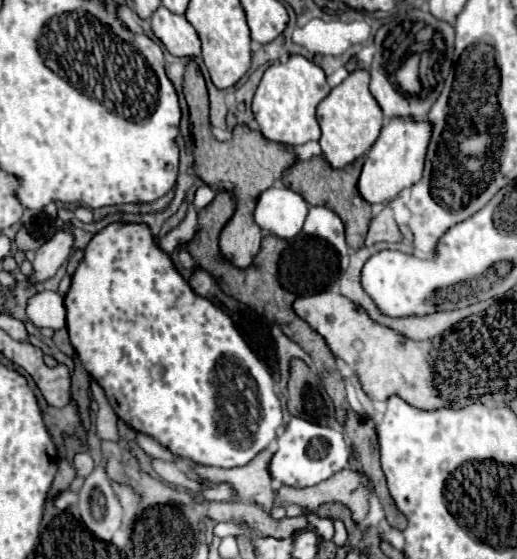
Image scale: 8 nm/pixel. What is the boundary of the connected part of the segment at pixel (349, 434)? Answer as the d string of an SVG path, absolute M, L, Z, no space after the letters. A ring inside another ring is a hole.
M349 410L347 418L345 418L345 438L355 448L355 456L361 460L363 472L371 478L375 494L383 504L387 522L391 526L403 530L407 526L407 522L405 522L405 516L397 510L397 506L387 490L385 474L383 474L381 462L379 462L379 442L377 442L373 420L363 420L353 410Z

